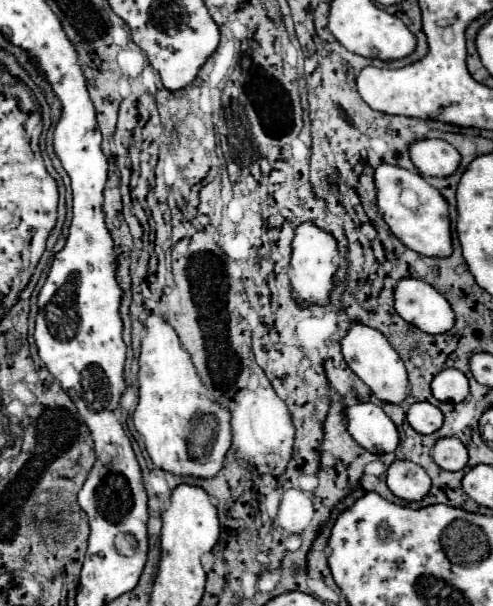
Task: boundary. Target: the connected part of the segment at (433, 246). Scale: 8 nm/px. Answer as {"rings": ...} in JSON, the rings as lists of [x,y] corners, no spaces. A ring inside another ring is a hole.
{"rings":[[[382,163],[374,173],[376,205],[390,231],[412,251],[426,257],[448,257],[452,253],[450,219],[446,199],[430,187],[420,173]]]}

